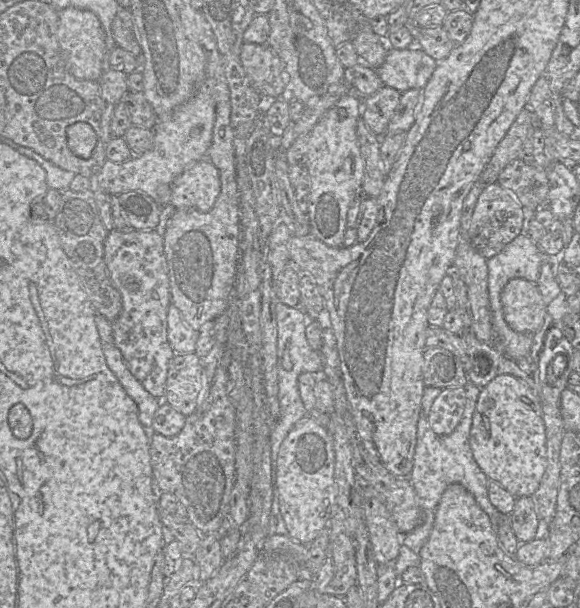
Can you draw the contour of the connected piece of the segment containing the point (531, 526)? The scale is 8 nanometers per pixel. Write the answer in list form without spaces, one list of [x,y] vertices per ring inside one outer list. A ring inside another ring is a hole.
[[[532,496],[517,498],[514,510],[510,515],[512,530],[520,543],[537,538],[542,531]]]

